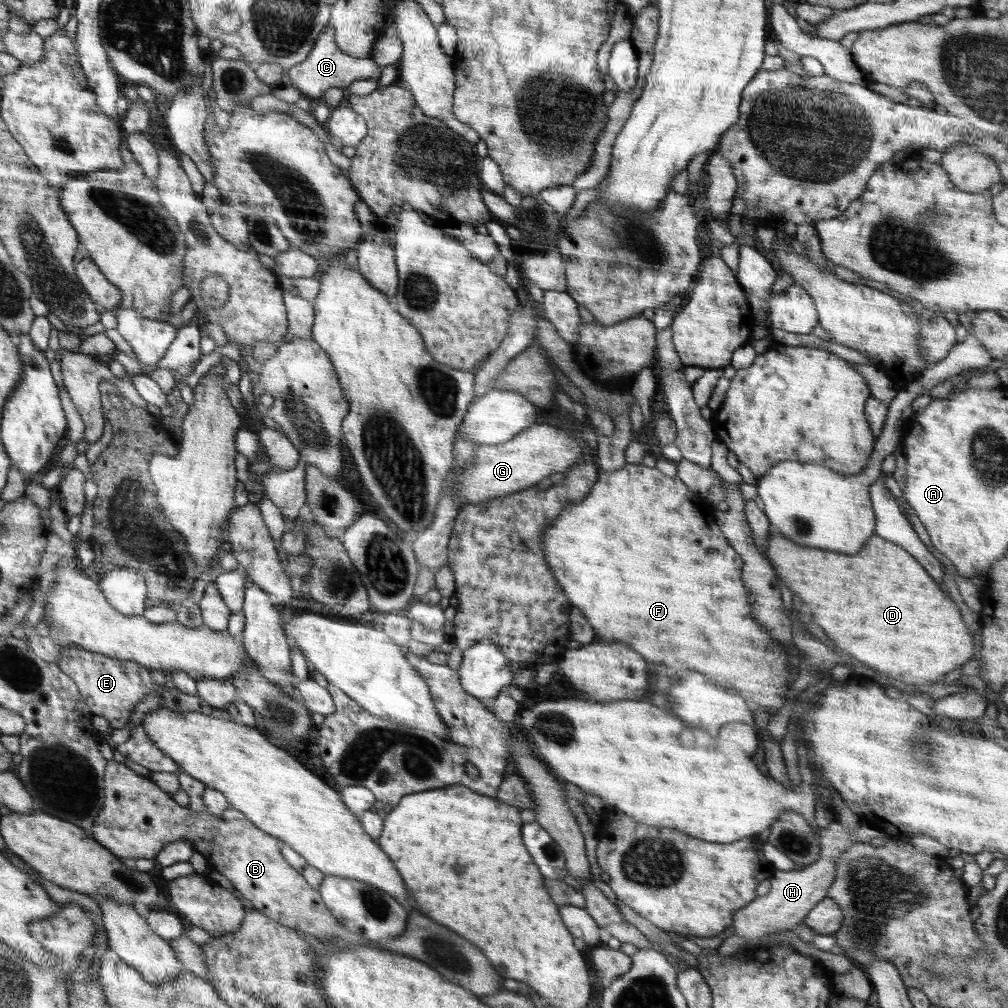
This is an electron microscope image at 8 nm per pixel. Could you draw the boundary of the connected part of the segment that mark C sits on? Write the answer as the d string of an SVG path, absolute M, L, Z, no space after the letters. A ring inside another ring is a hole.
M329 22L326 28L316 39L310 54L306 60L291 66L286 70L289 82L298 90L301 90L306 96L321 97L325 90L329 88L346 89L355 80L360 79L377 79L380 76L381 68L376 65L372 58L354 58L349 54L342 52L335 41L335 30Z

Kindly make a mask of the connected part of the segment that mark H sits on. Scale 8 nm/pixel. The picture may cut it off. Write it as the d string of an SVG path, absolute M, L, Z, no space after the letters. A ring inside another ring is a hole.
M838 818L826 827L820 828L821 851L819 859L798 871L775 871L772 873L771 889L762 896L757 896L752 902L748 903L743 909L737 910L733 916L731 934L736 934L747 941L746 950L752 951L762 947L761 939L768 934L775 932L788 931L796 928L803 922L803 918L808 911L818 902L826 897L826 889L832 884L835 877L837 856L844 852L854 843L868 842L871 838L880 838L890 841L890 835L883 829L875 828L862 821L860 827L854 831L840 825Z

